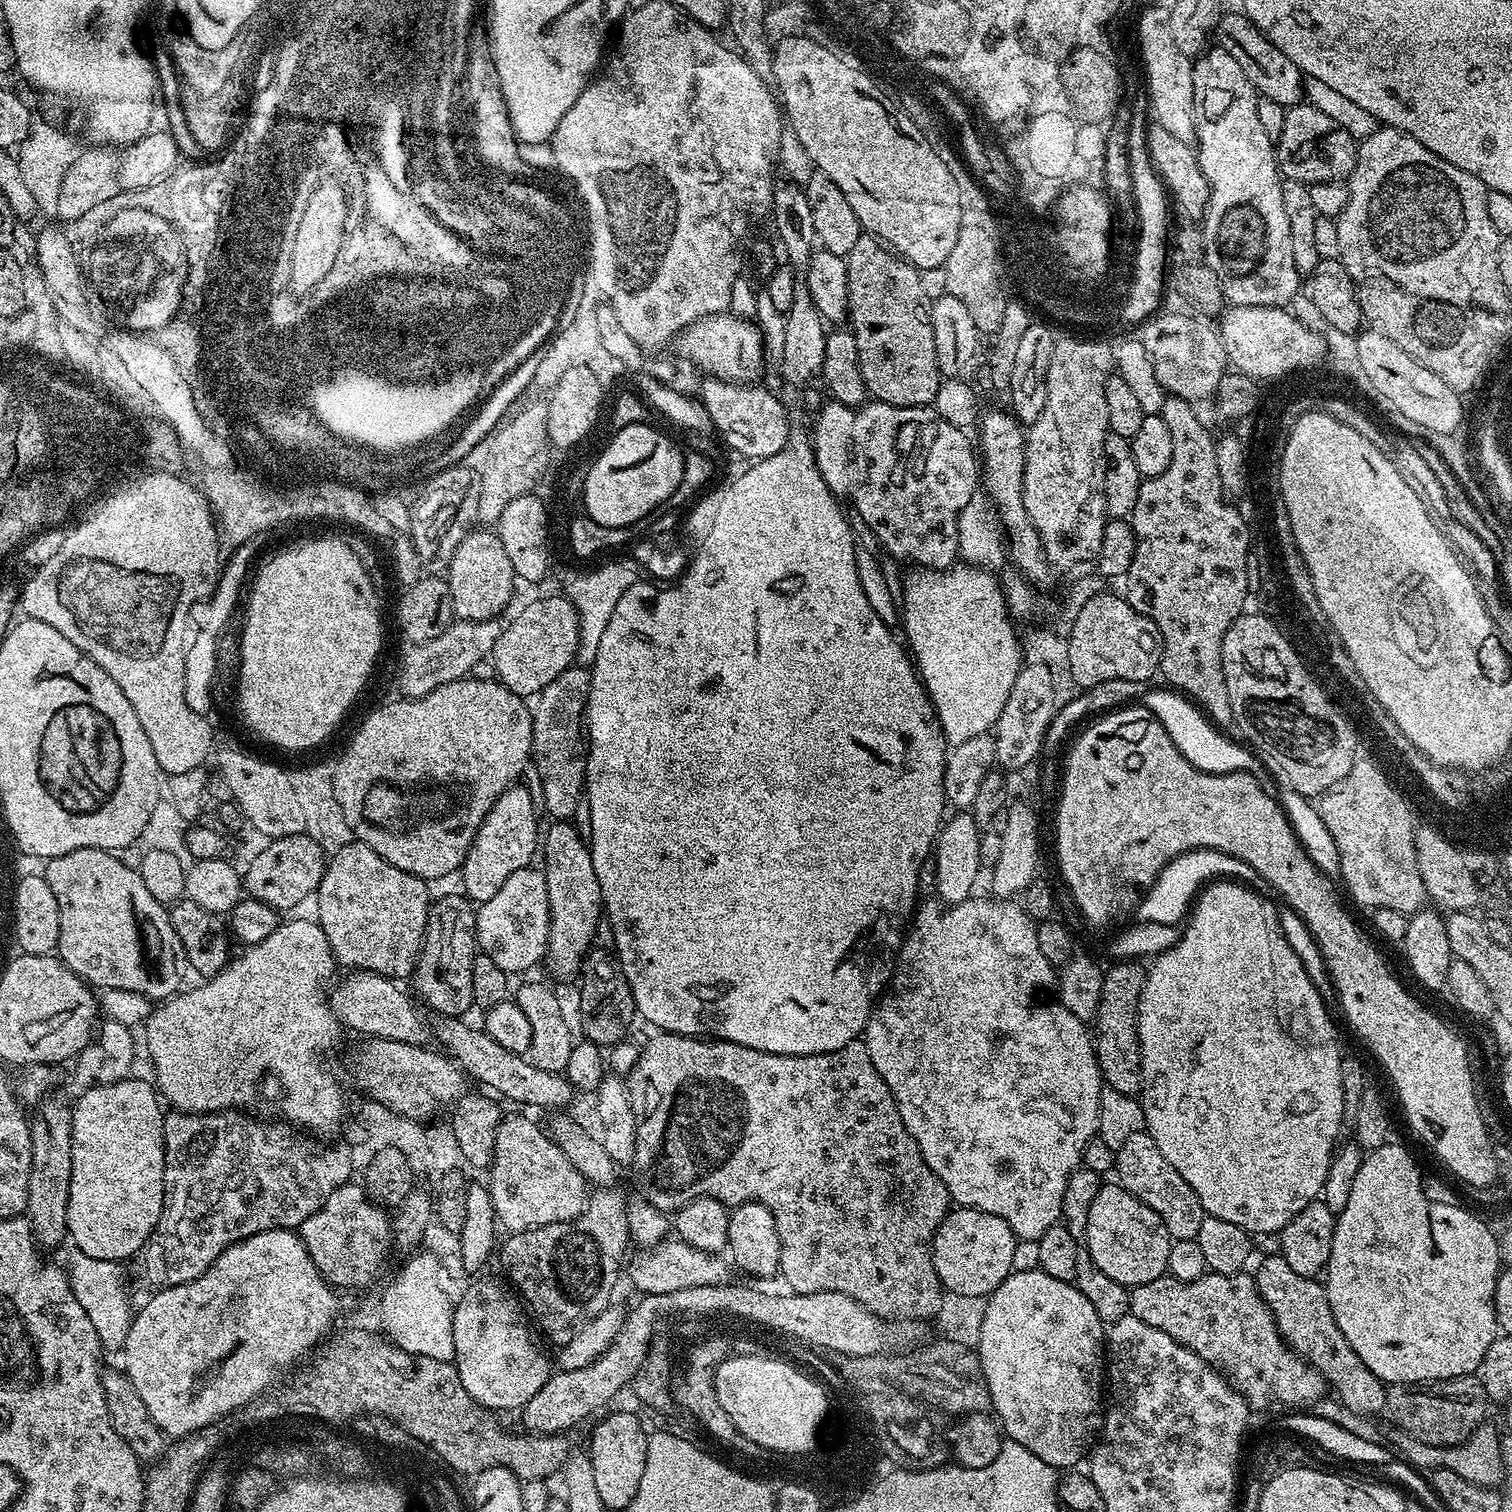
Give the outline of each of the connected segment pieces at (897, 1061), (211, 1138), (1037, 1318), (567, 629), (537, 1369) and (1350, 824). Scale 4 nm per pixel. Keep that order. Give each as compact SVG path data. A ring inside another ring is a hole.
M978 896L945 907L945 912L940 912L942 904L936 898L925 899L915 909L891 977L877 999L868 1025L864 1027L862 1039L866 1050L870 1050L870 1062L874 1062L874 1070L882 1074L898 1106L898 1114L902 1114L906 1130L910 1130L914 1142L918 1142L918 1150L922 1150L922 1158L926 1158L930 1170L942 1178L949 1197L957 1205L977 1208L1002 1218L1017 1240L1040 1240L1050 1226L1061 1223L1062 1194L1066 1190L1066 1182L1070 1174L1081 1167L1088 1143L1097 1139L1099 1096L1106 1085L1096 1061L1096 1045L1090 1035L1089 1025L1074 1018L1074 1014L1070 1014L1070 1010L1066 1010L1066 1006L1062 1006L1054 995L1058 976L1054 965L1046 962L1042 950L1038 950L1038 934L1032 917L1027 916L1023 907L1011 899Z
M229 1110L227 1112L177 1112L169 1111L164 1118L164 1209L158 1218L158 1226L150 1234L148 1243L142 1249L144 1256L144 1276L153 1285L153 1289L173 1288L179 1284L185 1284L191 1280L197 1280L232 1244L240 1240L250 1238L259 1232L274 1230L275 1228L287 1228L289 1230L299 1229L310 1214L320 1211L320 1208L338 1190L338 1186L349 1183L353 1179L352 1161L354 1155L347 1143L328 1144L332 1142L321 1142L315 1135L305 1134L297 1130L287 1122L273 1122L268 1118L257 1118L252 1114L245 1114L240 1110Z
M1039 1270L1034 1272L1013 1272L1012 1275L1002 1281L992 1291L992 1295L987 1297L982 1310L987 1315L984 1322L983 1353L984 1369L988 1373L989 1384L991 1384L992 1394L995 1396L997 1411L994 1413L995 1419L1002 1425L1002 1432L1007 1439L1018 1442L1018 1446L1026 1446L1030 1454L1038 1454L1042 1462L1046 1462L1050 1467L1060 1470L1064 1464L1072 1463L1080 1455L1084 1439L1088 1433L1092 1432L1097 1423L1097 1384L1100 1381L1100 1351L1105 1348L1106 1326L1094 1314L1094 1306L1086 1302L1086 1298L1076 1289L1075 1283L1067 1284L1058 1278L1050 1278L1050 1274Z
M567 595L544 596L541 600L532 600L516 617L505 623L498 642L494 642L494 650L490 657L490 665L494 671L495 679L505 684L511 692L525 698L535 698L541 690L550 686L562 670L573 667L576 664L576 651L580 641L580 619L576 608L568 601Z
M476 1280L461 1294L460 1300L458 1296L452 1309L454 1363L462 1386L466 1386L466 1394L470 1394L474 1402L489 1410L520 1410L546 1386L550 1356L536 1341L537 1333L526 1315L521 1297L504 1284L496 1280Z
M1367 763L1359 764L1349 780L1339 783L1319 797L1317 809L1338 848L1341 863L1339 879L1344 880L1349 894L1362 907L1383 910L1389 914L1411 914L1425 907L1424 902L1429 897L1416 861L1414 829L1409 825L1404 804L1376 768Z

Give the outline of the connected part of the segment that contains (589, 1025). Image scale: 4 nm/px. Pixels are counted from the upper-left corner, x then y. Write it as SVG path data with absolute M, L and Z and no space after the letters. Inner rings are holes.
M593 947L584 957L579 976L584 983L580 988L580 1028L584 1031L583 1039L599 1046L618 1043L627 1034L632 1019L637 1019L638 1013L630 982L615 951Z

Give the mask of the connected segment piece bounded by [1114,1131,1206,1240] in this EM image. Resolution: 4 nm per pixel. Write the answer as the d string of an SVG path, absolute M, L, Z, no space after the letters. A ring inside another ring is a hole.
M1147 1131L1132 1134L1130 1140L1115 1153L1114 1176L1118 1183L1127 1192L1134 1194L1134 1198L1146 1202L1146 1206L1150 1206L1150 1210L1154 1210L1154 1214L1162 1218L1162 1226L1166 1226L1173 1240L1195 1240L1198 1226L1202 1226L1202 1218L1206 1214L1202 1202L1198 1202L1198 1194L1190 1190L1190 1182L1186 1182L1186 1178L1182 1178L1182 1174L1178 1174L1178 1170L1174 1170L1174 1166L1170 1166L1166 1158L1162 1158L1162 1154L1154 1146L1154 1138L1150 1138Z

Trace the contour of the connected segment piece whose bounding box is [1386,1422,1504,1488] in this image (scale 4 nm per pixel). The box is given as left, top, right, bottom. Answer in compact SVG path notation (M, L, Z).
M1491 1422L1479 1424L1470 1439L1465 1443L1455 1444L1449 1448L1418 1442L1418 1438L1414 1438L1409 1432L1404 1432L1401 1428L1393 1427L1391 1431L1392 1433L1386 1439L1387 1443L1417 1470L1435 1470L1438 1468L1454 1470L1454 1474L1467 1476L1470 1482L1483 1488L1496 1488L1504 1483L1504 1463L1500 1449L1502 1436L1501 1433L1496 1433L1496 1428Z

